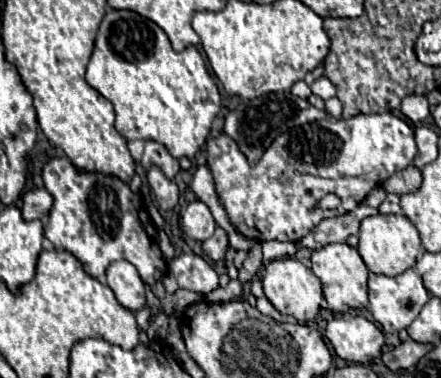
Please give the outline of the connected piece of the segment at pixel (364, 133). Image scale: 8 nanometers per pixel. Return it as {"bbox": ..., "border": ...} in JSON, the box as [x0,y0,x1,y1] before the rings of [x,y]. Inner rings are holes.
{"bbox":[208,112,416,242],"border":[[[392,112],[384,114],[358,114],[354,118],[332,120],[324,118],[320,122],[304,124],[300,128],[288,130],[278,136],[272,146],[264,152],[256,166],[250,166],[246,156],[238,150],[232,138],[220,134],[218,138],[208,140],[208,166],[216,180],[216,192],[220,202],[224,204],[230,222],[238,228],[240,234],[246,238],[254,238],[258,242],[264,240],[288,240],[296,242],[314,230],[318,222],[328,216],[338,216],[344,212],[354,210],[372,188],[380,186],[388,176],[398,170],[404,170],[412,164],[416,154],[414,130],[402,118],[394,116]],[[334,192],[340,196],[342,206],[338,210],[320,210],[318,202],[324,194]]]}

